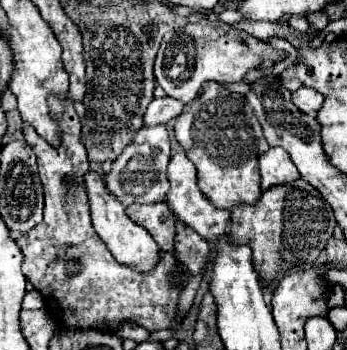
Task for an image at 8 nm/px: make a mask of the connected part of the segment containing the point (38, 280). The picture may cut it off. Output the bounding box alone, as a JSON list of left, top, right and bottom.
[17,98,189,332]

